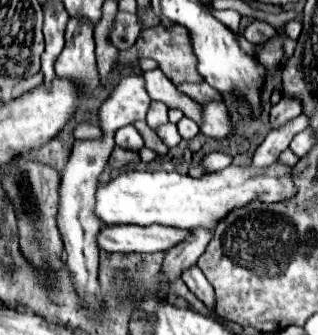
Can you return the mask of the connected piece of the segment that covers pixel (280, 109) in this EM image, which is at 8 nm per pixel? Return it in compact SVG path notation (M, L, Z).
M280 99L280 103L270 109L270 125L272 125L272 129L280 129L288 121L298 117L300 113L302 113L300 101L296 101L296 99L288 99L288 101Z

